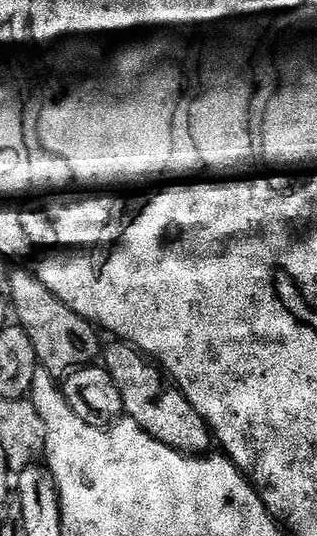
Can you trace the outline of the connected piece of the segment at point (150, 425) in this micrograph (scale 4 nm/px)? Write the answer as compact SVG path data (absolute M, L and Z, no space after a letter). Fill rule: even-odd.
M110 343L114 345L105 346L104 349L104 361L106 357L106 373L105 376L109 380L113 381L116 391L120 391L120 399L124 399L124 414L129 420L136 422L142 430L148 434L152 439L156 439L169 449L175 449L178 453L184 453L187 455L206 455L211 452L210 445L212 446L212 430L202 416L196 411L196 407L192 407L192 403L188 403L188 399L185 395L178 390L178 386L174 384L173 381L169 380L165 373L162 372L161 368L153 360L147 359L143 354L135 351L131 346L125 343Z

